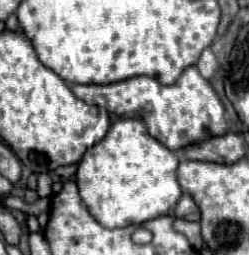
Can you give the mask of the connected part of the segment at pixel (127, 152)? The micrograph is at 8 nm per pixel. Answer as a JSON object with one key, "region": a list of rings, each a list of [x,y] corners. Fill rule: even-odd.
{"region":[[[120,118],[104,140],[88,148],[78,162],[76,184],[80,198],[102,226],[140,226],[152,218],[170,214],[176,206],[182,196],[176,170],[176,152],[154,140],[140,118]]]}

